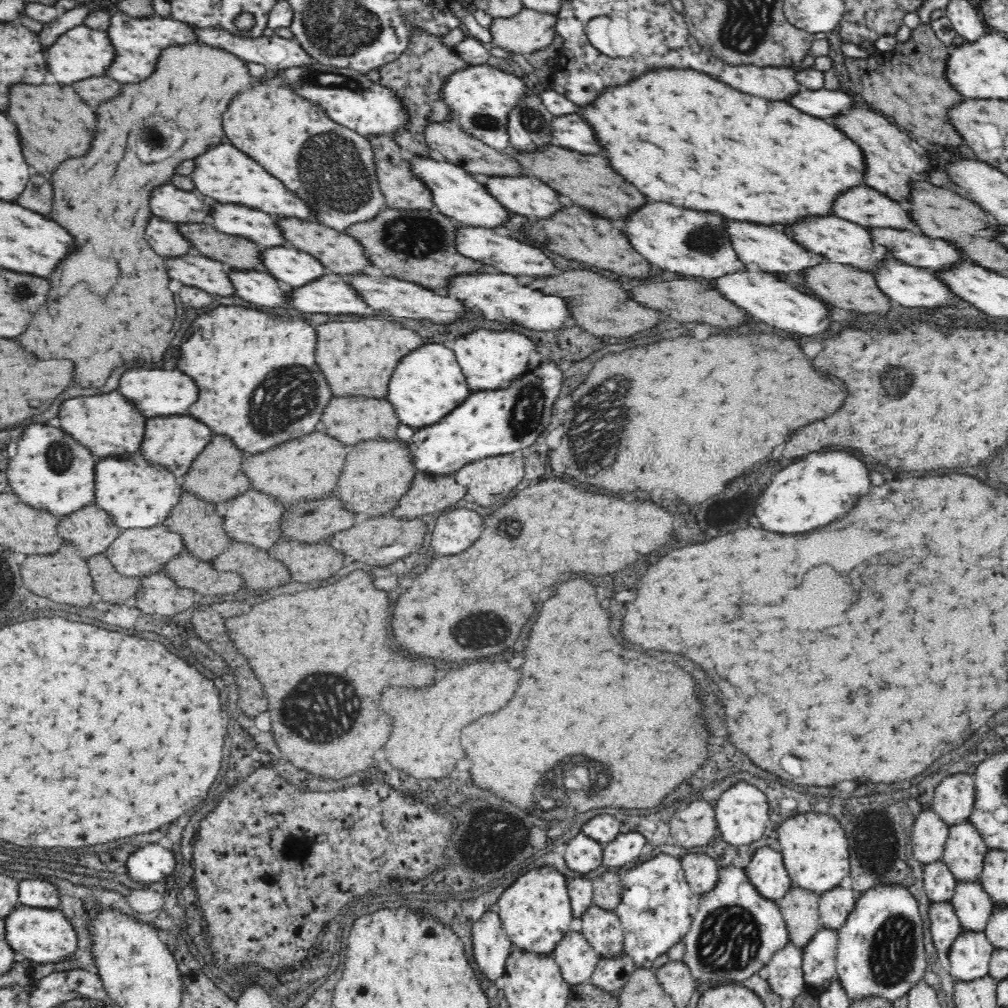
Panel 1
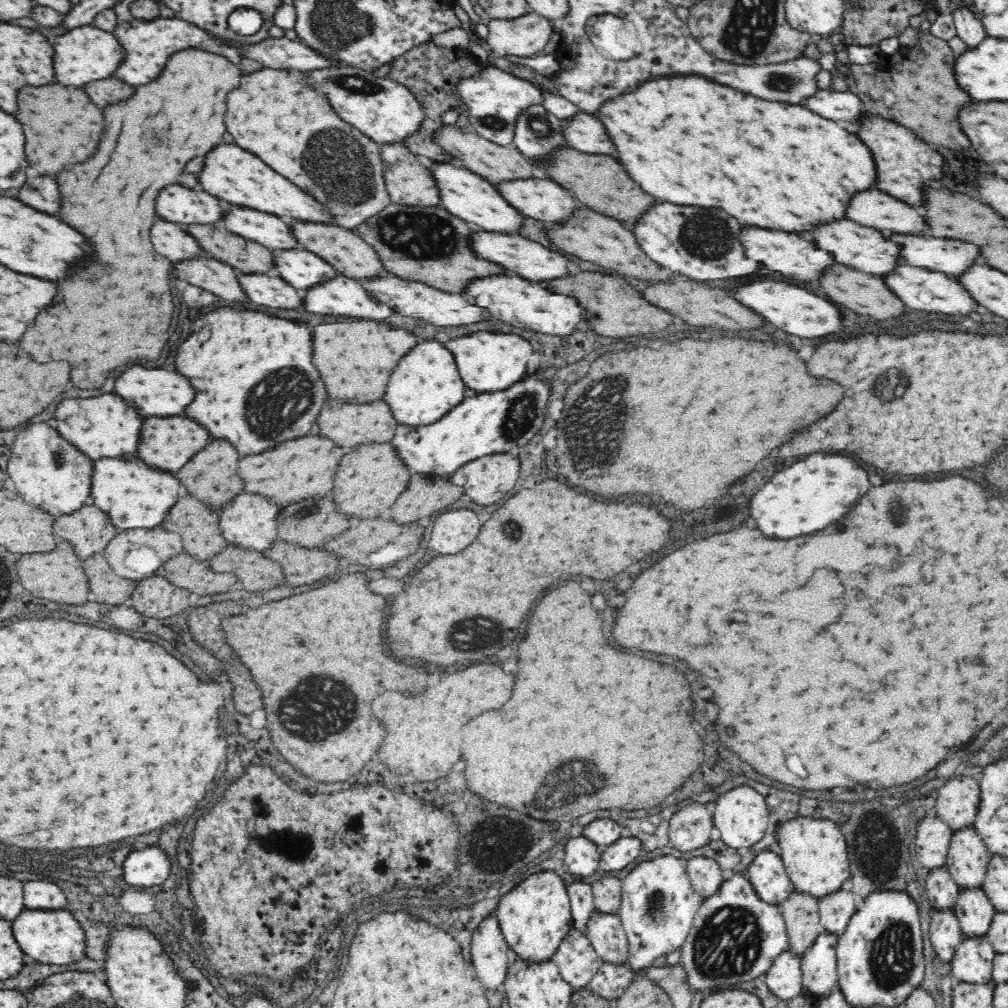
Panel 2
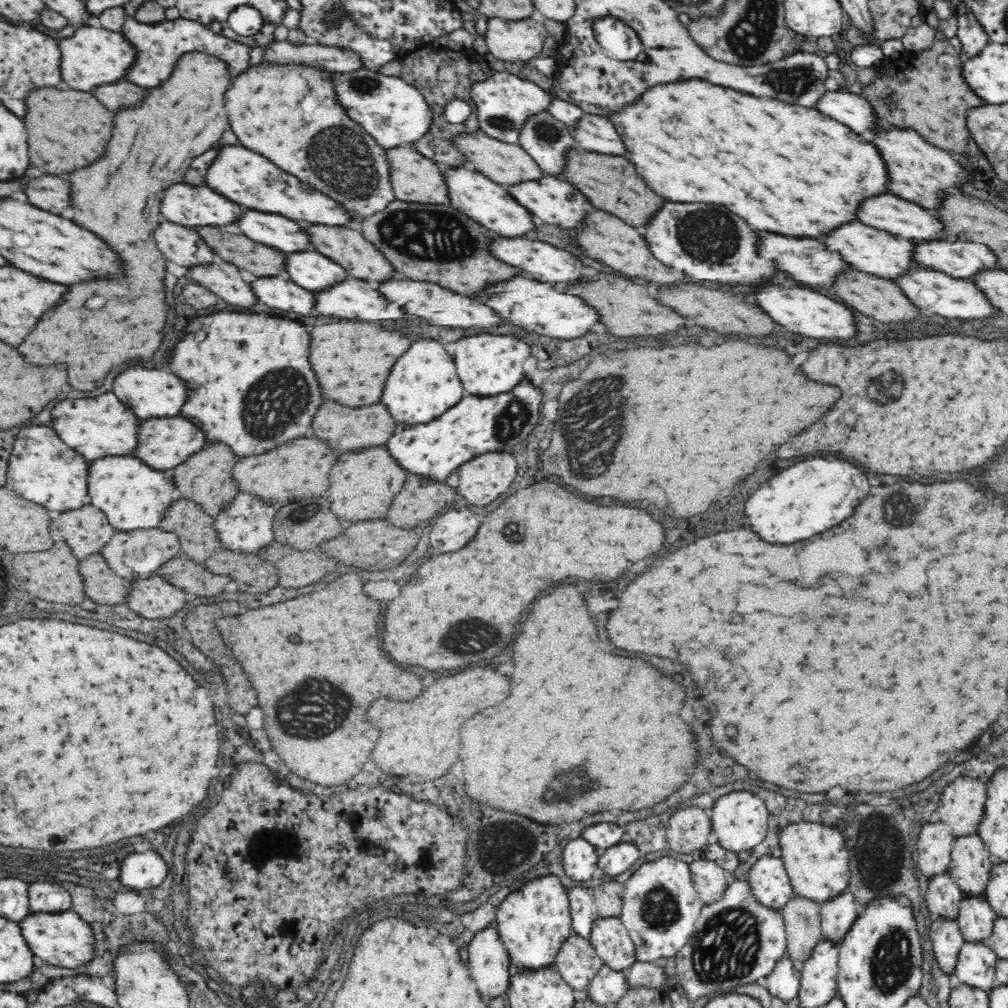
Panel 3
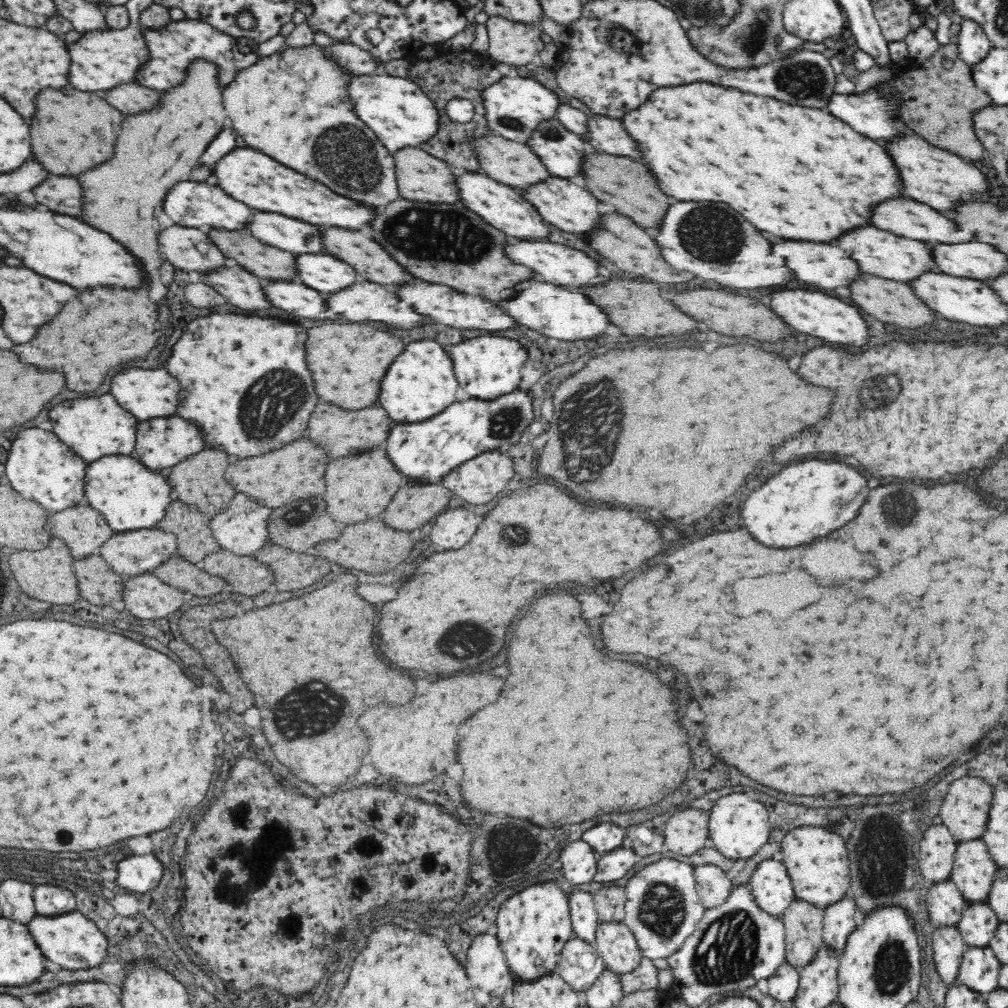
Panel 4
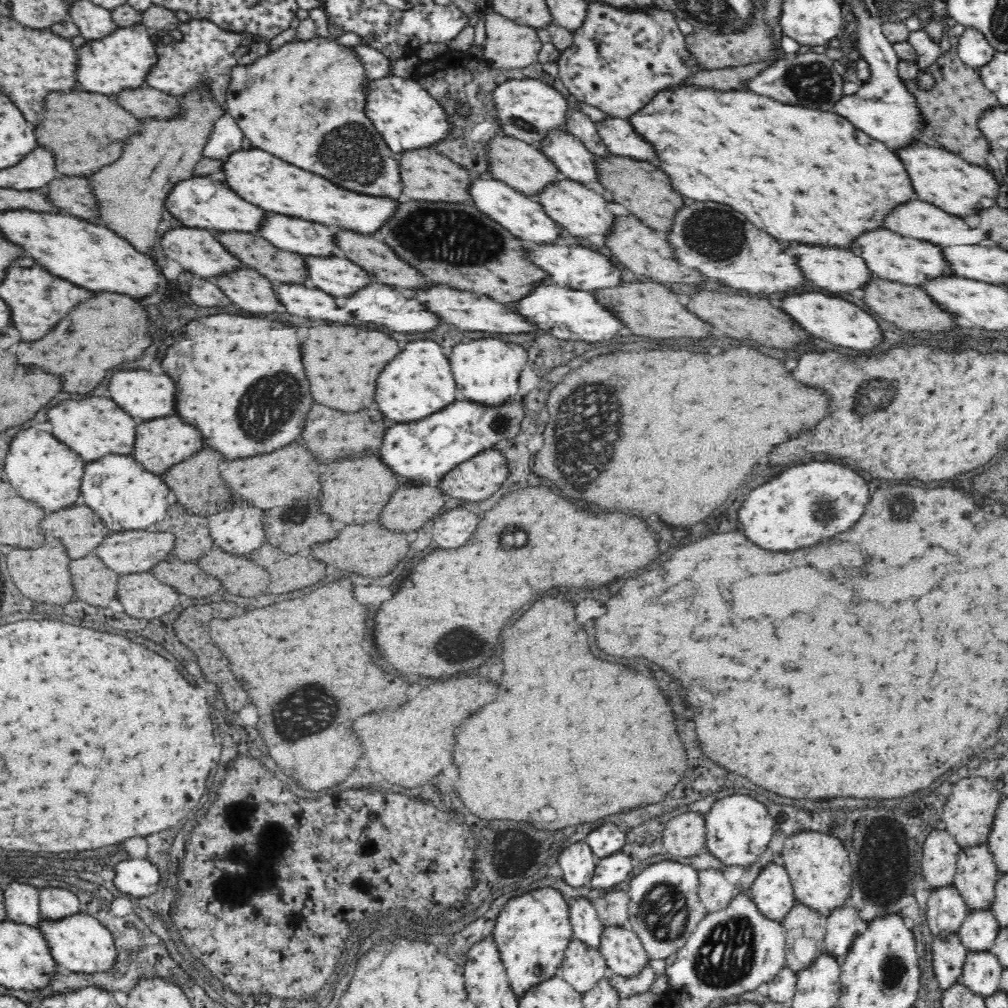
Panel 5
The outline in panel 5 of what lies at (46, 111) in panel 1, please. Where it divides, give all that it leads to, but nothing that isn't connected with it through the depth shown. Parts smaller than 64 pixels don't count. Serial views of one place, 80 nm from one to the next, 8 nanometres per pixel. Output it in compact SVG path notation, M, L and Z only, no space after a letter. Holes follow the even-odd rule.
M68 92L68 94L54 94L50 96L50 104L46 104L48 114L46 114L46 124L38 128L38 142L44 146L50 146L58 160L58 170L68 174L68 176L90 176L96 174L102 166L108 166L116 162L122 156L124 144L140 134L144 130L144 122L138 120L132 112L122 108L116 100L110 100L108 96L100 94L88 94L88 92Z

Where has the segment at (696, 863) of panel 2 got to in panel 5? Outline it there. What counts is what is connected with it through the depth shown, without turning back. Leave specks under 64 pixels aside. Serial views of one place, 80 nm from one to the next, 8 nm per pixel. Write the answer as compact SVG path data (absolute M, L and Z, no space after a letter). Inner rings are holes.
M710 869L698 871L699 898L708 913L724 910L737 894L733 884L728 883L723 871Z

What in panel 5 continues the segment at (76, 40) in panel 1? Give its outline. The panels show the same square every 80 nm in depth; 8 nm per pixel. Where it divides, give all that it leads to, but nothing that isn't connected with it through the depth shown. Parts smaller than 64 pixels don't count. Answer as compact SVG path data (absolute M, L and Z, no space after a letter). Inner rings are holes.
M134 24L130 28L106 36L104 40L88 40L77 52L82 52L82 68L78 70L80 84L98 94L120 94L124 90L142 88L154 66L158 64L158 53L151 38L152 32L144 24Z

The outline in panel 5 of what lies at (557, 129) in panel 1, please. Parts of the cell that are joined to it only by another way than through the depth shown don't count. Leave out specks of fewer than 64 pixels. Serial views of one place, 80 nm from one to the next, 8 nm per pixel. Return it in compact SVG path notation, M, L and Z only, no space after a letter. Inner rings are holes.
M606 118L596 123L596 129L604 144L618 156L628 156L636 160L660 160L660 154L654 144L642 138L628 120Z

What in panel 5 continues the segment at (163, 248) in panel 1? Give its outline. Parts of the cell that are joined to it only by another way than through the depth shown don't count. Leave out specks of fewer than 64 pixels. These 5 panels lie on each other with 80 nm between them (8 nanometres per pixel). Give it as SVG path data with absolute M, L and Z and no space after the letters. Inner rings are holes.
M184 226L172 228L164 233L162 246L170 258L202 278L224 276L242 268L242 262L208 230Z

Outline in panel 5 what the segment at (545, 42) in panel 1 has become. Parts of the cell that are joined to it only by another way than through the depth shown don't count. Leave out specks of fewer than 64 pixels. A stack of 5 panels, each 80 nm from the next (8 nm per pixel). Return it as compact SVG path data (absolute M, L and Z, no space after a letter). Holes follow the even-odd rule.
M496 11L483 13L485 22L485 41L483 58L488 60L492 69L507 72L507 70L521 69L526 71L538 58L542 43L538 39L537 29L515 23Z

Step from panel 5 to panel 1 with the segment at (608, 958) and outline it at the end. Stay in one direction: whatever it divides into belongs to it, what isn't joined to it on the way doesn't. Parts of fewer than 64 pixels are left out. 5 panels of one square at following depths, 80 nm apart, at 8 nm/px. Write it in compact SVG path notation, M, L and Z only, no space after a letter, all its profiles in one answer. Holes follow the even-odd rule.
M594 904L582 916L581 931L603 958L624 958L624 929L615 911Z

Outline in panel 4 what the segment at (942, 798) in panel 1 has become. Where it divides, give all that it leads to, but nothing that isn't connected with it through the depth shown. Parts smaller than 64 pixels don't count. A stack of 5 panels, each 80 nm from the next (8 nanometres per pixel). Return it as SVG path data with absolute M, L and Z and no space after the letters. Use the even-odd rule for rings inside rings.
M966 776L952 782L950 790L947 790L944 796L939 814L943 825L948 827L951 835L959 843L968 843L970 840L978 840L984 836L994 801L994 788L994 785L988 784L984 779L974 776Z

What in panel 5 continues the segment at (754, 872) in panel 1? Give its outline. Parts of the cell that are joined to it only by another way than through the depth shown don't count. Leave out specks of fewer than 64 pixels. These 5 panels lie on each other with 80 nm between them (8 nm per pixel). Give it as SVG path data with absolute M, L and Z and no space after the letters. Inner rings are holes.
M770 862L764 866L752 883L752 902L768 919L781 923L788 912L798 904L793 884L784 866Z

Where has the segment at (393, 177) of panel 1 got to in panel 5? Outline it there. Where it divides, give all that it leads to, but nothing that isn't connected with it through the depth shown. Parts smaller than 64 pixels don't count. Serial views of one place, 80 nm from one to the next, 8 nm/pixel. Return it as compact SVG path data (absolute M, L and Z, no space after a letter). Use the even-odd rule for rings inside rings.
M422 148L404 152L398 155L400 160L400 174L404 182L404 194L408 194L412 200L430 200L430 202L466 202L472 200L470 186L474 175L462 168L450 157Z

